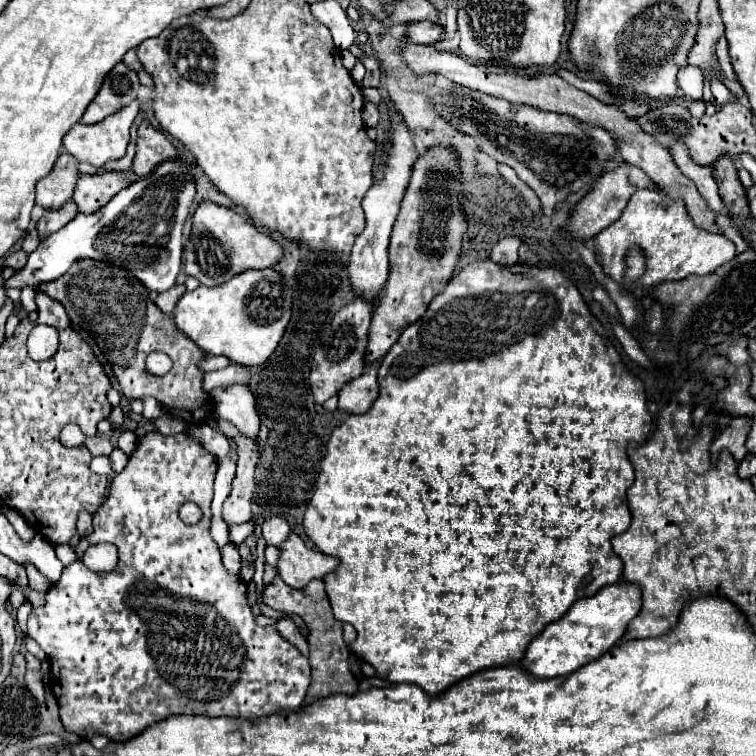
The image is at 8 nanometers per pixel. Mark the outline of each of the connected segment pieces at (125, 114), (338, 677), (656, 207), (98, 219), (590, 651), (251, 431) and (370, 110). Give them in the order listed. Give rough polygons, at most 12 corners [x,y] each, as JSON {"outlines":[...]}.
{"outlines":[[[138,100],[98,124],[78,122],[64,148],[102,168],[122,158]],[[280,574],[262,600],[300,616],[308,636],[312,682],[304,706],[352,696],[352,672],[348,652],[322,580],[290,588]],[[636,190],[594,238],[604,272],[624,276],[646,250],[634,290],[710,274],[734,242],[692,222],[684,200]],[[186,152],[50,234],[6,288],[76,260],[174,286],[196,196]],[[604,586],[534,636],[520,666],[540,680],[608,652],[640,590]],[[248,386],[210,392],[216,414],[250,440],[260,416]],[[364,104],[362,120],[368,128],[378,124],[378,108]]]}

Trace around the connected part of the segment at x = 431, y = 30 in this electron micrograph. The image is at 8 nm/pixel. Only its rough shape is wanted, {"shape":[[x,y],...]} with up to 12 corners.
{"shape":[[412,22],[406,36],[416,44],[436,44],[444,26]]}

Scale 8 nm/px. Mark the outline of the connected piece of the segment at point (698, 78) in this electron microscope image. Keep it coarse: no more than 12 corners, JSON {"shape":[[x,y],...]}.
{"shape":[[680,68],[678,86],[690,100],[702,100],[700,68]]}

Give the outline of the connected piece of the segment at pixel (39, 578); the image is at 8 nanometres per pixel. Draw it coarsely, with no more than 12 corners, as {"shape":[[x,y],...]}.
{"shape":[[32,564],[26,566],[29,587],[45,594],[52,584]]}

